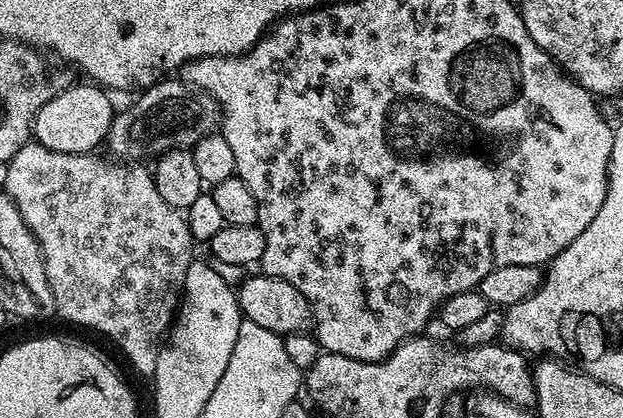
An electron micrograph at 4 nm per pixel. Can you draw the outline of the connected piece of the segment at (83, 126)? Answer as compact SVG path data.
M96 83L84 84L58 88L53 97L39 107L31 130L32 140L36 144L64 153L93 153L96 145L108 138L115 116L113 101L109 98L112 96Z

